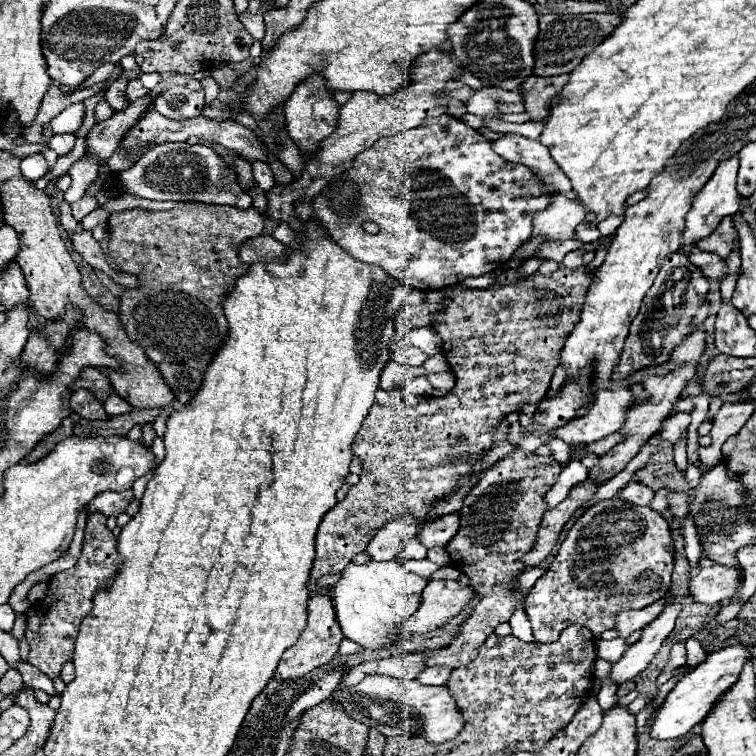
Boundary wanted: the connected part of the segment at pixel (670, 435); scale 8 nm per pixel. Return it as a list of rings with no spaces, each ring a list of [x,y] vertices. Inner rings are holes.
[[[671,412],[665,420],[663,420],[663,428],[659,430],[659,436],[663,440],[669,442],[677,442],[681,438],[683,432],[687,432],[687,426],[691,424],[691,416],[685,412]]]

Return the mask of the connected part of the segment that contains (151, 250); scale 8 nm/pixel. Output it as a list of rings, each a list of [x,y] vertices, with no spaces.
[[[181,202],[177,208],[161,210],[161,212],[141,210],[141,208],[111,212],[107,224],[109,224],[109,258],[117,264],[117,268],[121,272],[133,274],[139,280],[137,288],[125,288],[123,294],[121,294],[121,306],[119,306],[121,322],[123,322],[123,328],[127,330],[129,338],[133,342],[137,342],[145,350],[149,360],[155,362],[155,364],[159,364],[159,362],[177,362],[177,364],[185,364],[185,366],[191,366],[191,368],[197,368],[197,370],[205,370],[209,360],[215,356],[217,348],[221,348],[221,344],[225,342],[225,336],[227,336],[227,320],[225,320],[225,316],[221,312],[221,298],[233,288],[235,280],[241,274],[245,274],[245,270],[247,270],[247,264],[243,264],[237,258],[237,248],[241,246],[243,240],[259,236],[259,212],[257,212],[257,208],[251,206],[251,208],[243,210],[243,208],[237,208],[237,206],[207,206],[207,204],[197,204],[197,202]]]

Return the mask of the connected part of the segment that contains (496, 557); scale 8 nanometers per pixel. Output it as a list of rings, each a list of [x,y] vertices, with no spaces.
[[[513,450],[503,460],[487,468],[477,486],[467,494],[459,510],[461,526],[447,544],[447,554],[451,564],[469,578],[469,584],[477,594],[475,608],[471,608],[467,618],[457,626],[453,638],[427,658],[425,668],[457,668],[461,664],[469,664],[469,660],[477,656],[479,644],[493,634],[495,626],[509,620],[517,606],[511,580],[525,568],[521,564],[521,556],[525,550],[533,548],[533,536],[537,534],[543,512],[547,510],[543,496],[555,484],[559,472],[561,466],[553,456]]]

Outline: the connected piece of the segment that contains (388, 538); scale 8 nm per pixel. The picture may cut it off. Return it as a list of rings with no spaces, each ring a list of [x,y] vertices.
[[[399,516],[397,520],[389,522],[387,526],[383,526],[377,532],[377,536],[369,542],[365,552],[373,560],[391,560],[391,558],[397,558],[397,554],[403,548],[405,538],[411,538],[415,534],[417,534],[415,518],[413,516]]]

